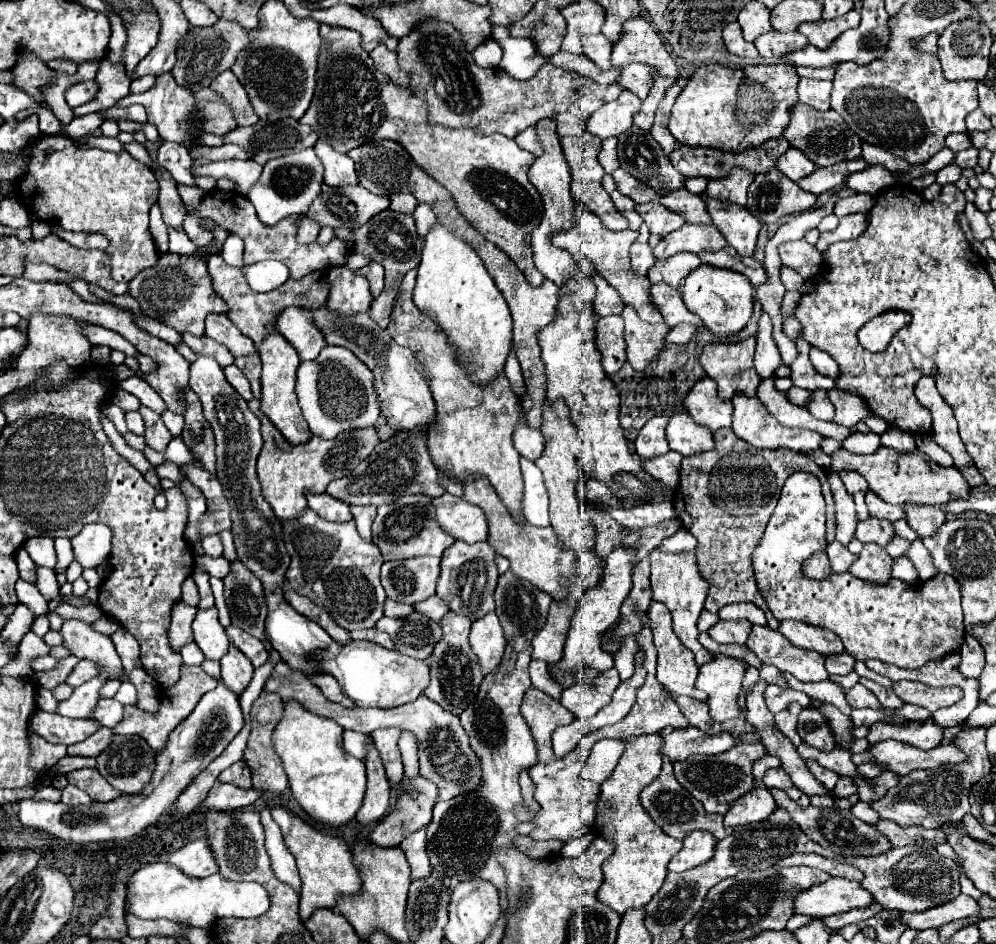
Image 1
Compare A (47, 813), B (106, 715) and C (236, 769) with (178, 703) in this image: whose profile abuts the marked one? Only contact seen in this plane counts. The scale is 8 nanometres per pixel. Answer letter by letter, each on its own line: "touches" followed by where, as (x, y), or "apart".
A: touches (187, 716)
B: touches (121, 718)
C: apart

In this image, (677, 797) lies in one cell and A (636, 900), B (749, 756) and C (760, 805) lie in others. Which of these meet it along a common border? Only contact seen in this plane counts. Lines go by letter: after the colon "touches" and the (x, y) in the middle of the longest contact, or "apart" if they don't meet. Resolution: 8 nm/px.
A: touches (649, 813)
B: touches (693, 795)
C: touches (725, 824)

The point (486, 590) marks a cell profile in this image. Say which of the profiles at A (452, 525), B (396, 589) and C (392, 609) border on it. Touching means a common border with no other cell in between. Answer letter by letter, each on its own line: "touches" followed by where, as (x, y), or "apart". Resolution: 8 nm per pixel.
A: touches (469, 543)
B: touches (438, 575)
C: apart

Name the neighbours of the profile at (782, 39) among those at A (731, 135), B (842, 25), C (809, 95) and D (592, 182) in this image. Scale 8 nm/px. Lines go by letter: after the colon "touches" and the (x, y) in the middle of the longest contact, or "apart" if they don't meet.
A: touches (772, 62)
B: touches (804, 35)
C: apart
D: apart

